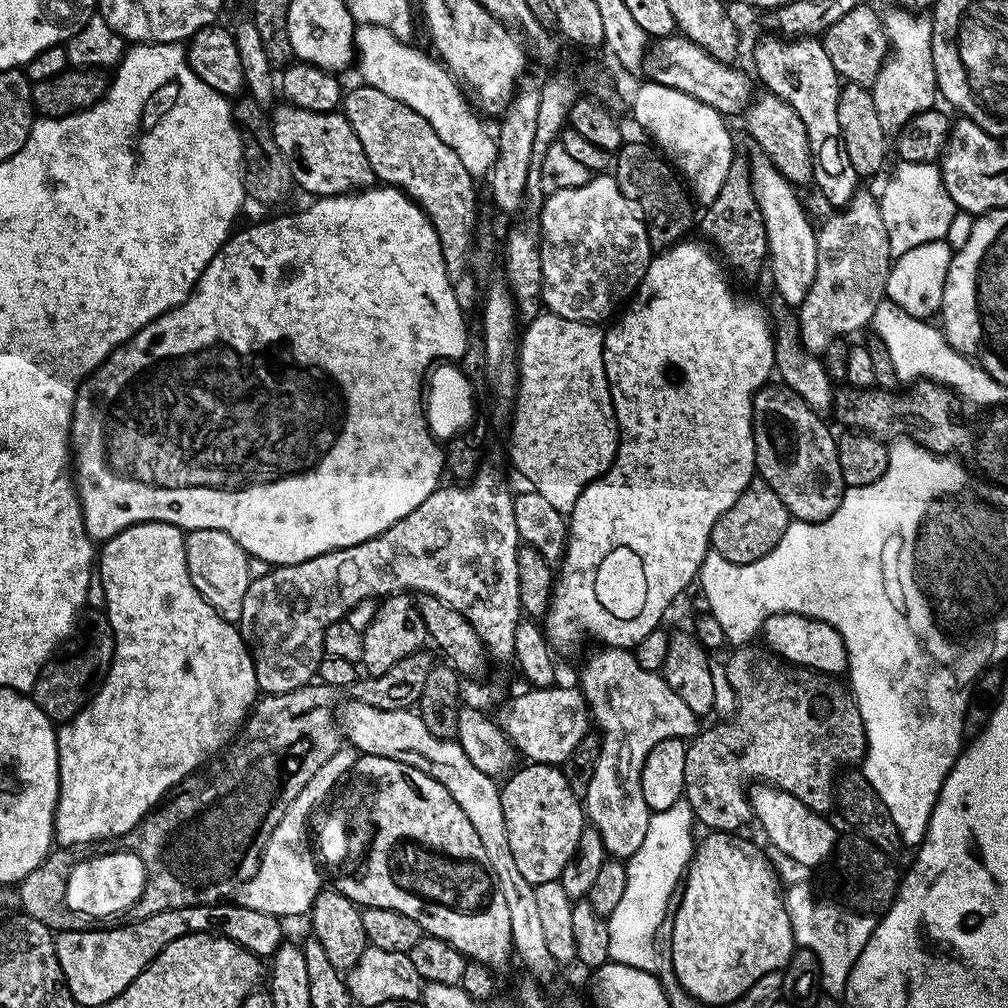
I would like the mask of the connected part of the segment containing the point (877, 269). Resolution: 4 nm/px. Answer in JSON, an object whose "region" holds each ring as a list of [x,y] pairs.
{"region":[[[857,190],[847,206],[832,214],[824,225],[819,225],[816,245],[818,270],[814,286],[810,286],[810,294],[806,294],[804,303],[799,305],[798,323],[800,343],[803,344],[804,351],[822,354],[835,340],[851,337],[851,332],[856,332],[859,328],[867,329],[874,318],[874,310],[878,310],[880,301],[885,299],[888,272],[892,268],[894,257],[890,250],[890,242],[886,238],[886,222],[882,222],[879,199],[864,190]]]}

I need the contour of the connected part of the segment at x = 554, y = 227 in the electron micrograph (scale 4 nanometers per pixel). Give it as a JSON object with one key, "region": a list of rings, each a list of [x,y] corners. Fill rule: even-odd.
{"region":[[[598,174],[582,186],[549,193],[545,197],[538,219],[543,280],[540,298],[543,307],[571,321],[602,323],[602,320],[613,311],[614,314],[635,293],[640,280],[645,276],[645,270],[648,269],[652,247],[643,217],[622,194],[613,175]]]}

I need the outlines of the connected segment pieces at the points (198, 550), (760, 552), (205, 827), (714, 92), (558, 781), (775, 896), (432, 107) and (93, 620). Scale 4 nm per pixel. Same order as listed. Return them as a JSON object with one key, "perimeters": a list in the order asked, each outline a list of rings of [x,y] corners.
{"perimeters":[[[[205,528],[191,529],[185,535],[186,570],[190,574],[190,582],[202,594],[210,606],[226,622],[239,625],[242,618],[242,598],[246,598],[246,590],[252,585],[248,567],[249,555],[222,530],[206,530]]],[[[754,478],[746,486],[746,490],[738,494],[738,502],[734,502],[734,506],[730,506],[730,510],[726,510],[726,514],[722,514],[718,522],[714,522],[711,551],[722,554],[726,562],[749,564],[770,554],[770,550],[778,546],[789,523],[790,517],[782,498],[778,498],[778,494],[770,490],[765,480]]],[[[319,682],[305,684],[304,687],[290,690],[286,694],[261,695],[252,711],[249,712],[240,731],[236,733],[231,743],[223,749],[222,755],[213,759],[203,770],[191,772],[183,782],[175,784],[171,795],[161,800],[159,805],[148,812],[144,819],[128,833],[126,837],[127,851],[133,852],[145,864],[145,890],[141,894],[140,900],[130,909],[132,920],[141,920],[150,914],[169,912],[175,908],[189,908],[195,904],[218,904],[227,901],[231,897],[228,896],[231,892],[232,895],[239,893],[242,885],[258,870],[260,856],[264,853],[266,842],[270,838],[270,834],[274,834],[274,826],[278,826],[278,822],[282,822],[282,814],[286,814],[290,802],[294,802],[294,798],[298,798],[298,794],[302,794],[306,782],[310,782],[310,778],[314,778],[317,770],[325,762],[330,762],[330,758],[342,746],[342,733],[337,717],[334,715],[334,704],[332,708],[332,696],[334,696],[333,689],[329,688],[327,684]]],[[[682,34],[659,37],[646,53],[646,75],[648,74],[647,79],[651,83],[682,90],[682,94],[690,94],[690,98],[706,102],[706,106],[718,110],[721,114],[743,114],[754,100],[752,82],[746,73],[732,67],[736,66],[716,60]]],[[[528,762],[523,766],[517,767],[500,789],[502,814],[506,814],[506,835],[510,837],[510,854],[514,854],[514,863],[526,882],[535,885],[554,882],[560,879],[562,870],[566,870],[566,862],[570,862],[578,838],[582,838],[584,833],[584,805],[570,790],[570,783],[557,765]]],[[[709,831],[705,840],[695,845],[692,862],[688,866],[687,873],[682,881],[684,893],[681,896],[680,905],[677,908],[677,914],[673,919],[673,966],[674,974],[677,975],[681,986],[696,1000],[713,1006],[721,1004],[727,1006],[734,1002],[738,997],[746,994],[755,982],[763,975],[771,972],[779,972],[790,962],[792,953],[797,947],[795,938],[792,936],[791,920],[787,914],[785,897],[782,895],[782,885],[779,877],[772,870],[770,861],[765,856],[765,849],[756,844],[751,844],[748,840],[743,840],[743,835],[733,834],[731,832]]],[[[361,23],[356,29],[354,45],[358,53],[358,64],[360,60],[360,76],[364,79],[361,81],[367,87],[382,90],[382,94],[390,94],[390,98],[414,110],[414,114],[420,114],[430,124],[434,134],[438,134],[438,138],[442,138],[442,142],[446,142],[446,146],[450,146],[450,150],[462,158],[462,166],[466,166],[471,176],[487,177],[492,171],[492,165],[496,163],[498,144],[493,133],[491,136],[480,125],[481,117],[469,101],[469,105],[464,101],[465,93],[456,77],[439,59],[433,58],[427,51],[419,52],[412,46],[411,43],[394,38],[390,30],[377,24]]],[[[99,607],[91,608],[81,611],[76,621],[74,632],[76,644],[69,643],[63,649],[64,660],[53,658],[40,667],[30,693],[37,706],[54,722],[67,722],[74,719],[92,699],[112,664],[112,655],[116,649],[112,623],[108,621],[107,611]]]]}

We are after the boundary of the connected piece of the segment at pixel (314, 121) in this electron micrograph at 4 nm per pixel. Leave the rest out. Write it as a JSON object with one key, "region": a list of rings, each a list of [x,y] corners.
{"region":[[[287,102],[278,104],[270,112],[274,142],[278,142],[278,150],[282,150],[282,158],[290,166],[292,183],[299,191],[301,188],[309,192],[309,197],[319,198],[363,190],[377,183],[362,142],[358,142],[347,118],[339,111],[315,112]]]}

